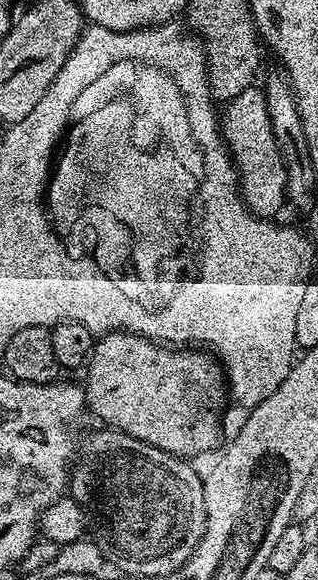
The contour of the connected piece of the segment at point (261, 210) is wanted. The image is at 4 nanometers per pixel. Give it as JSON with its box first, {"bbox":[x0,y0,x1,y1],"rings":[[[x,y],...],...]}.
{"bbox":[220,88,287,218],"rings":[[[261,88],[240,91],[240,95],[225,102],[223,109],[220,113],[222,142],[240,174],[242,199],[256,216],[277,218],[282,205],[287,204],[286,172],[284,159],[280,159],[280,147],[276,147],[276,139],[272,135],[272,123],[268,119],[268,106],[264,103]]]}

